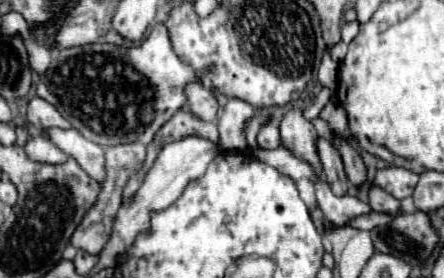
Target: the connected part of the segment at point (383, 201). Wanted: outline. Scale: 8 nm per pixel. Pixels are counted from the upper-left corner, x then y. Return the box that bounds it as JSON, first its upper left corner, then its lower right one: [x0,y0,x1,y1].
[368,186,400,214]

